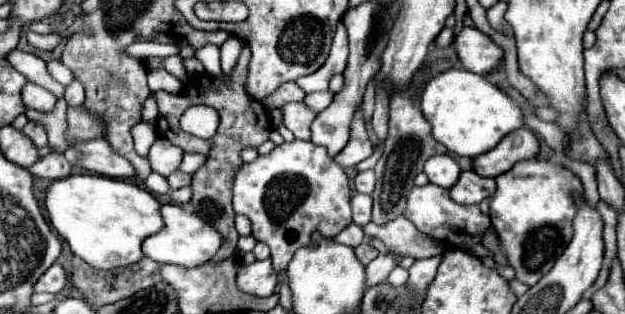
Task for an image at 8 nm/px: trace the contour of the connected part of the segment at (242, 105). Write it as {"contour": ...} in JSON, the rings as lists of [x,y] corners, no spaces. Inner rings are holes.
{"contour":[[[244,45],[242,53],[238,57],[238,65],[234,65],[234,71],[224,75],[222,79],[218,77],[210,77],[210,75],[200,75],[192,81],[188,81],[184,85],[184,89],[174,95],[168,91],[156,91],[156,101],[158,101],[158,133],[162,137],[166,137],[168,141],[172,141],[174,145],[178,145],[180,149],[184,149],[186,153],[202,153],[206,157],[206,163],[194,173],[192,177],[192,201],[190,207],[196,215],[200,215],[204,221],[212,223],[220,233],[222,233],[222,247],[220,251],[214,255],[212,263],[218,263],[222,259],[226,259],[228,255],[232,255],[236,251],[236,241],[238,241],[238,231],[234,227],[234,209],[232,209],[232,177],[238,173],[238,167],[242,167],[242,157],[240,151],[246,147],[258,147],[262,145],[272,129],[272,121],[270,121],[270,113],[266,111],[266,107],[252,99],[244,85],[246,85],[247,73],[246,65],[250,61],[250,47]],[[206,103],[208,107],[214,107],[220,115],[220,127],[218,133],[212,139],[200,139],[194,137],[190,133],[184,133],[178,125],[180,115],[190,107],[190,105],[202,105]],[[170,129],[170,131],[168,131]]]}

